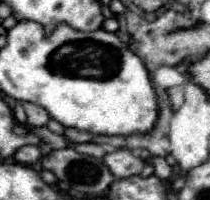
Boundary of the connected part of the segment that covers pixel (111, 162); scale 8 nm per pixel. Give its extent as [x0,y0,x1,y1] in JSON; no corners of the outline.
[103,150,145,178]

